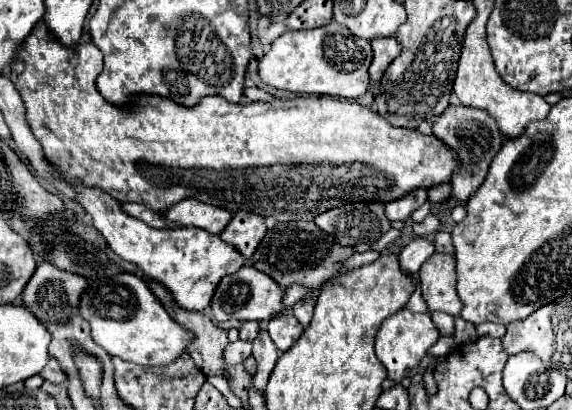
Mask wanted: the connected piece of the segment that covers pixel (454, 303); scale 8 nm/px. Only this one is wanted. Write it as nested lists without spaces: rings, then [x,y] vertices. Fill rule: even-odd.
[[[434,253],[418,271],[422,297],[428,311],[442,311],[448,315],[460,315],[462,301],[456,295],[456,265],[454,257]]]

